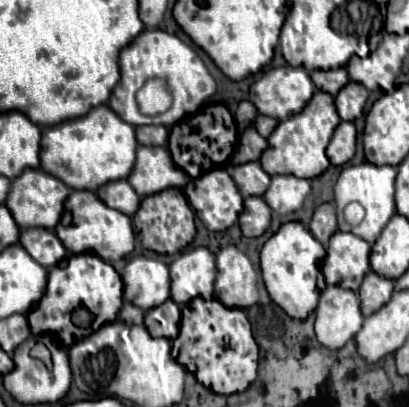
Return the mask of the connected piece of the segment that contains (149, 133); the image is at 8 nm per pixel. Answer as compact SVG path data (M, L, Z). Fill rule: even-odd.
M138 126L136 128L136 140L142 146L150 146L150 144L166 146L166 136L168 136L166 126Z

